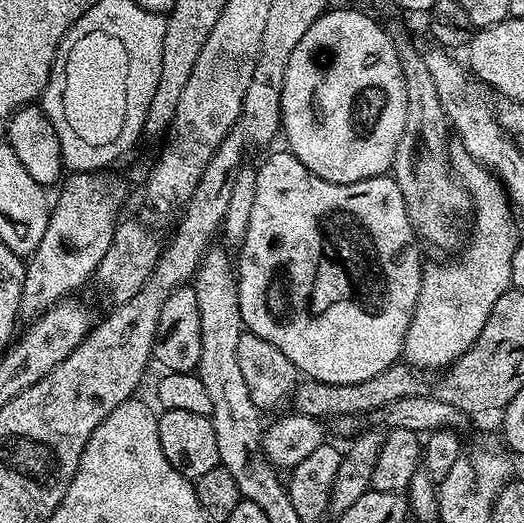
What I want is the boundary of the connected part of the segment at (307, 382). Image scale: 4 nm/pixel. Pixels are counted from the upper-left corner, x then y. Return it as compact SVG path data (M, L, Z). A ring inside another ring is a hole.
M405 362L394 364L388 370L376 374L376 378L368 378L368 382L355 384L329 384L319 380L303 379L294 389L292 408L300 416L356 416L360 412L369 414L378 407L387 406L397 399L410 395L419 395L423 391L422 380L411 365Z

